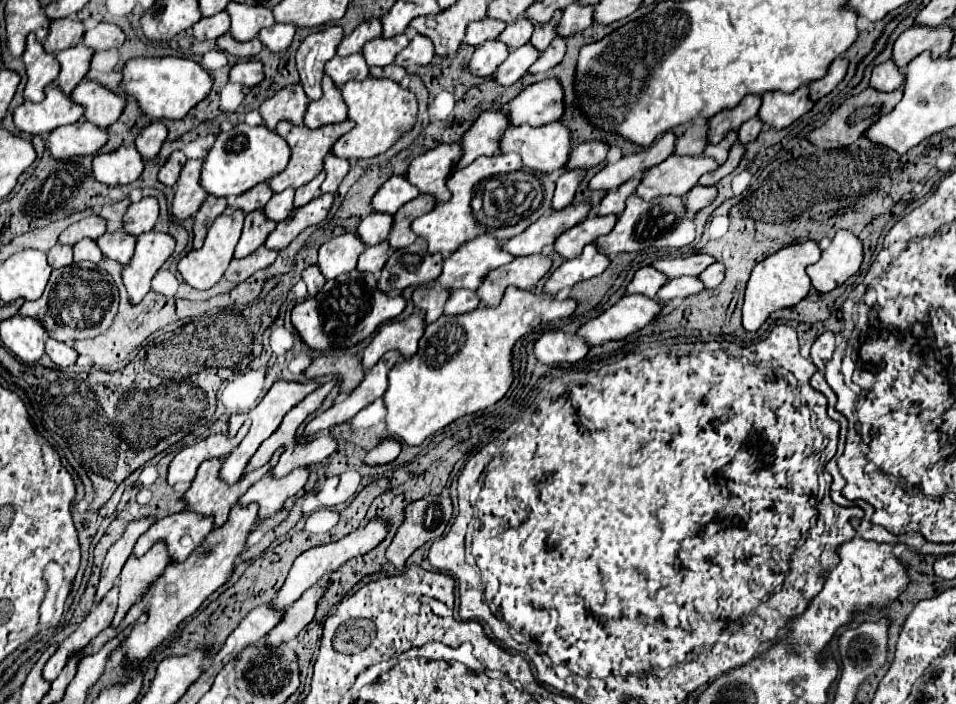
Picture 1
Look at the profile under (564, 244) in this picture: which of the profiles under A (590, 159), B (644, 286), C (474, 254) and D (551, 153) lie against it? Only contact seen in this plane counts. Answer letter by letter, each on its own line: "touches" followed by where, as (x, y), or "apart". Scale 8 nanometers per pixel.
A: apart
B: apart
C: apart
D: apart

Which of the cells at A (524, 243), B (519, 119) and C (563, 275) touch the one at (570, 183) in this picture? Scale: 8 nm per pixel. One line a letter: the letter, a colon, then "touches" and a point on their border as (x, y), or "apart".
A: touches (561, 208)
B: apart
C: apart

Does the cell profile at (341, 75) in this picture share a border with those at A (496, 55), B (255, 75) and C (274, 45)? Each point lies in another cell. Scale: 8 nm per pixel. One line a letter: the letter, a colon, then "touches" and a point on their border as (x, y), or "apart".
A: apart
B: apart
C: apart

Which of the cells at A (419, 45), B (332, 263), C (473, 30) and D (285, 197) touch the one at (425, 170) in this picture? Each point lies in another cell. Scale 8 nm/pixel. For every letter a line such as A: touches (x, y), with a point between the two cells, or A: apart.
A: apart
B: apart
C: apart
D: apart

